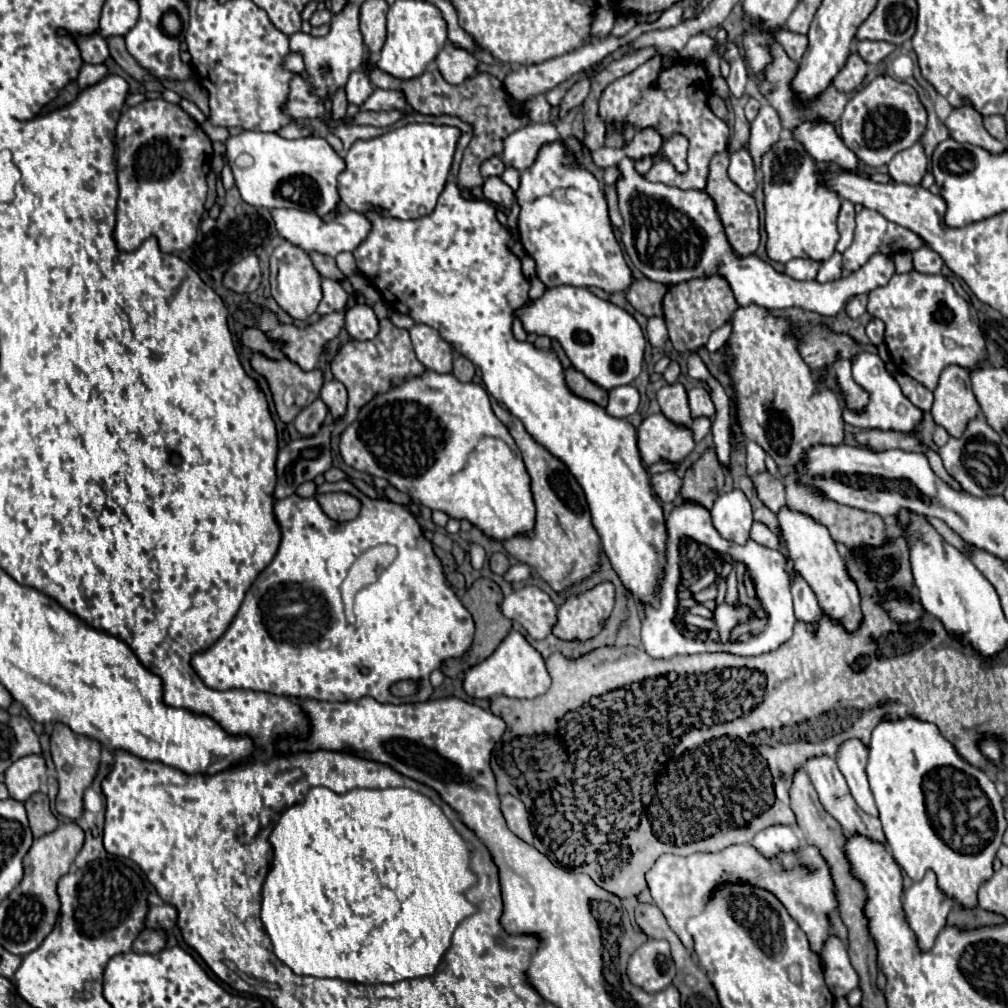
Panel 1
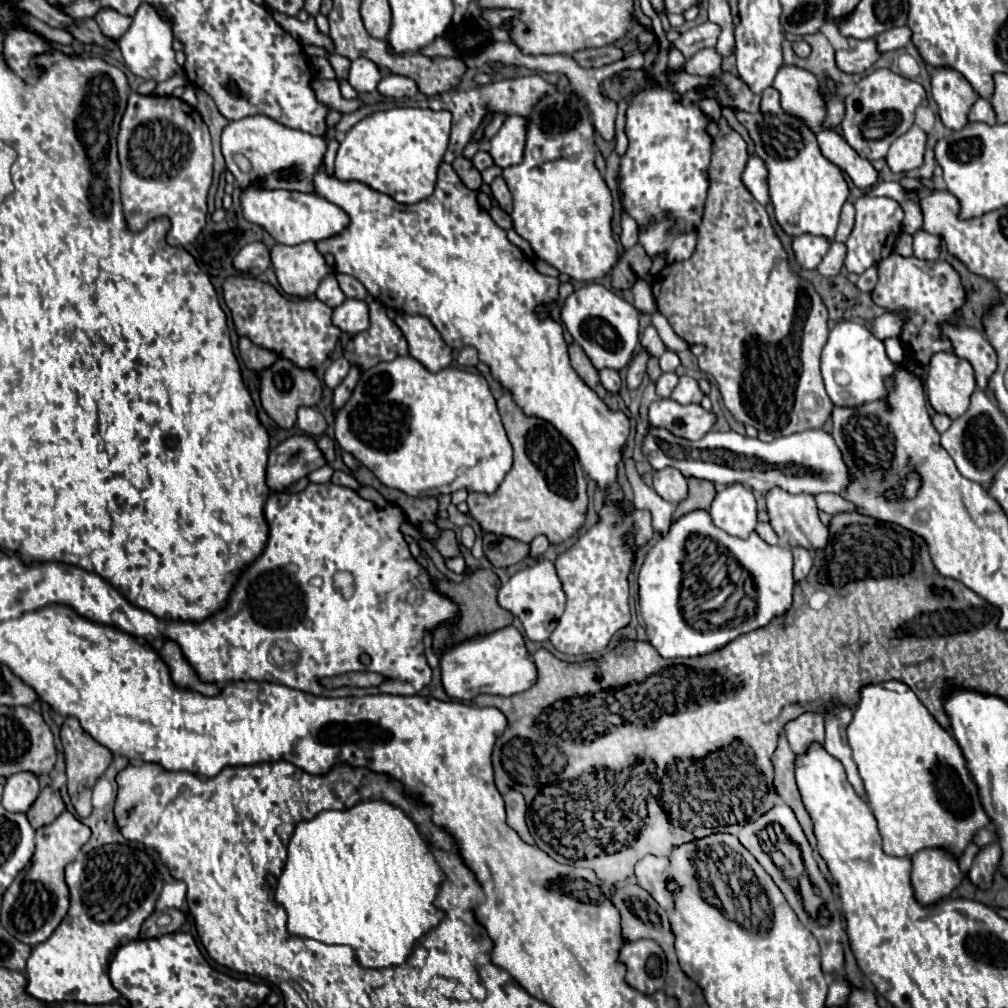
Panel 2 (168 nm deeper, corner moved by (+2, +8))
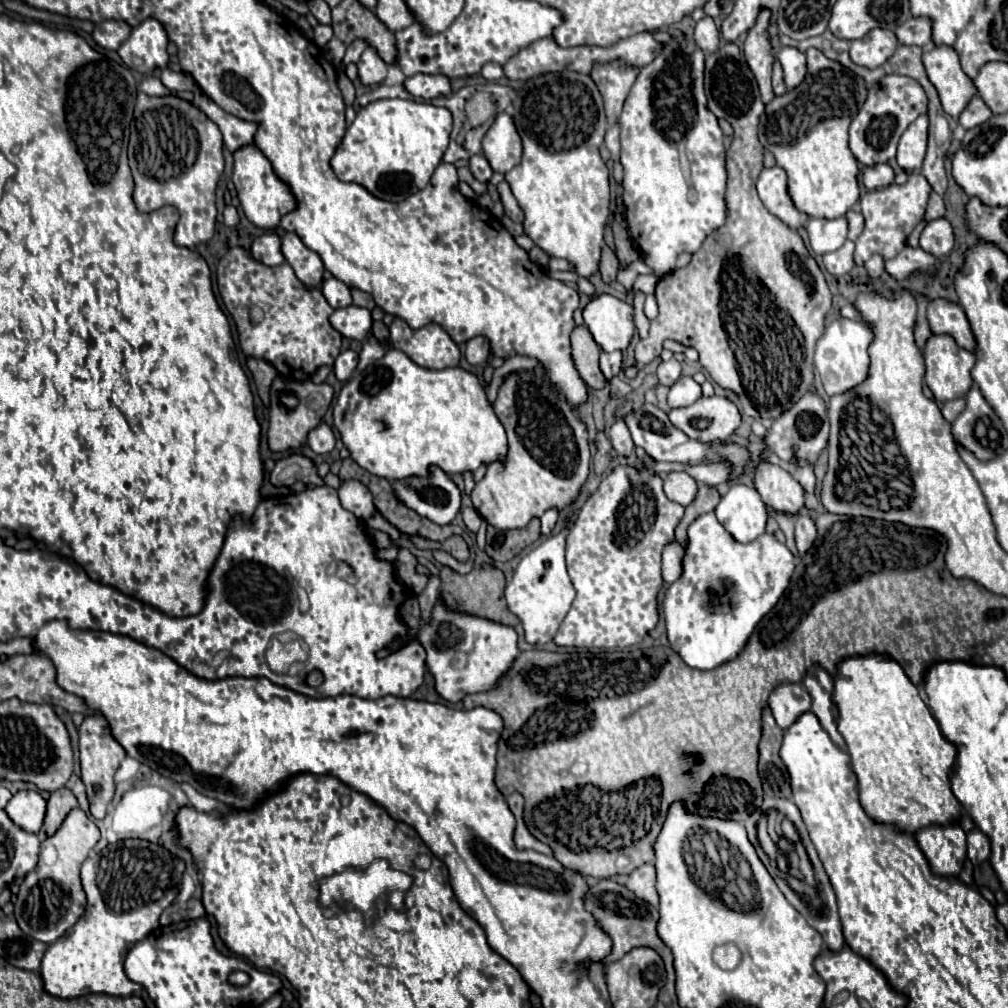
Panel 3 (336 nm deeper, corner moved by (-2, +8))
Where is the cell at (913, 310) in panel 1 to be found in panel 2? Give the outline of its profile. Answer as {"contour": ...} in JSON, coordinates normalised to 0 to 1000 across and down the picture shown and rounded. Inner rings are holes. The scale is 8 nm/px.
{"contour":[[[884,252],[872,260],[870,268],[872,278],[864,290],[864,296],[870,304],[890,310],[898,315],[892,335],[900,353],[920,367],[926,351],[947,349],[945,339],[936,331],[936,323],[951,321],[951,308],[957,304],[957,286],[947,266],[936,258],[920,260],[910,258],[908,254],[896,256],[892,252]]]}

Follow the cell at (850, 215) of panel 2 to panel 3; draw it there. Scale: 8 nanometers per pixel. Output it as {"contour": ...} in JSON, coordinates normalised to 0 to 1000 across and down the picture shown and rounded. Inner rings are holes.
{"contour":[[[842,208],[840,216],[842,216],[842,238],[850,238],[850,234],[856,230],[856,212],[850,208]]]}

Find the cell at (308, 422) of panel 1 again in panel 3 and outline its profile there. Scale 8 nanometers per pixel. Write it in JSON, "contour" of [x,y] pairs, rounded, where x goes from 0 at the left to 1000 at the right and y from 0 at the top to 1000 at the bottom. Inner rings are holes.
{"contour":[[[322,419],[311,425],[311,429],[307,429],[307,442],[313,450],[324,450],[332,444],[332,433]]]}

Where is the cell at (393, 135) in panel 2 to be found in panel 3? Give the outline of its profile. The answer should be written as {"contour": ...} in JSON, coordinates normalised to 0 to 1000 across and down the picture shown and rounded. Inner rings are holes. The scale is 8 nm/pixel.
{"contour":[[[372,99],[358,107],[334,145],[328,165],[336,179],[352,181],[378,198],[398,200],[420,188],[445,143],[447,111],[412,99]]]}

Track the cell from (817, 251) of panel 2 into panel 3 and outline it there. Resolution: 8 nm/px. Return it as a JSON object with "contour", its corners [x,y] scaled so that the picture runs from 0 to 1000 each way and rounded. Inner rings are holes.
{"contour":[[[832,214],[826,218],[820,216],[803,216],[801,230],[805,238],[805,246],[811,252],[826,250],[834,246],[834,242],[840,238],[840,216]]]}

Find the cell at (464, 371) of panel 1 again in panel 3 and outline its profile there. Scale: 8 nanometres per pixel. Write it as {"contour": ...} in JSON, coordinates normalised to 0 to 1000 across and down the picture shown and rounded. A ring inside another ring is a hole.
{"contour":[[[471,333],[461,343],[461,355],[465,361],[481,361],[487,351],[487,343],[483,333]]]}

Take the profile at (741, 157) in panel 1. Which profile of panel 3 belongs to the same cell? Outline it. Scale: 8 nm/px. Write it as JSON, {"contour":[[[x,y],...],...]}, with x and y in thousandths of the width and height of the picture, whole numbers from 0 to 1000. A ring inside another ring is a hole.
{"contour":[[[759,167],[751,179],[751,190],[759,206],[777,218],[783,226],[793,228],[803,218],[801,212],[793,210],[781,190],[781,173],[777,167]]]}

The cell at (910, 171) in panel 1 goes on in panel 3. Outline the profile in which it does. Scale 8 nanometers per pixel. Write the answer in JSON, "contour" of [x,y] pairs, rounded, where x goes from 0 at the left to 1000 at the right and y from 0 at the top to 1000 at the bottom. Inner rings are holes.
{"contour":[[[914,113],[896,131],[890,145],[890,161],[896,169],[906,171],[914,167],[918,157],[918,147],[920,147],[920,125],[922,125],[922,117],[920,113]]]}

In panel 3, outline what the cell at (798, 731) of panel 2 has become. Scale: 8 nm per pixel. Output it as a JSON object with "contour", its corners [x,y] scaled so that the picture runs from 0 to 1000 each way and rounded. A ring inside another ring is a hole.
{"contour":[[[775,679],[763,688],[763,702],[767,704],[771,718],[779,724],[795,710],[795,706],[805,704],[803,688],[795,679]]]}

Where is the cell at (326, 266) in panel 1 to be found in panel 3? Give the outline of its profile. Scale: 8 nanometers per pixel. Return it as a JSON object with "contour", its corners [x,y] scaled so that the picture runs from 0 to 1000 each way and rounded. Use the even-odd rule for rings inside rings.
{"contour":[[[348,288],[348,290],[350,290],[350,302],[352,304],[364,306],[364,308],[372,306],[372,300],[370,300],[370,296],[364,290],[358,290],[358,288]]]}

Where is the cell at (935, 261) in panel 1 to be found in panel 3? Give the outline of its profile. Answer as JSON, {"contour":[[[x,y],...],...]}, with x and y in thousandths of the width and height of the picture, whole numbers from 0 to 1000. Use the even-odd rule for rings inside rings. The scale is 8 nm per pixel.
{"contour":[[[932,216],[920,220],[916,232],[914,232],[914,246],[928,256],[938,254],[945,246],[945,226],[941,218]]]}

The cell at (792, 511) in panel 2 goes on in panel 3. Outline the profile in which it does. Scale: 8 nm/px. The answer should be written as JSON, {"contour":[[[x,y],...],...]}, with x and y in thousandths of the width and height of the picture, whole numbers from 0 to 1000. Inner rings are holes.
{"contour":[[[753,458],[745,470],[745,476],[749,486],[755,490],[755,496],[767,506],[789,510],[799,500],[795,480],[787,476],[785,470],[779,468],[775,462]]]}

